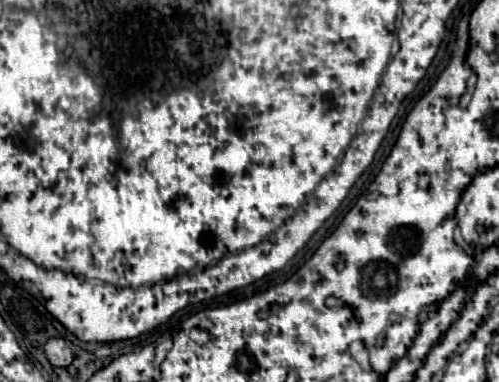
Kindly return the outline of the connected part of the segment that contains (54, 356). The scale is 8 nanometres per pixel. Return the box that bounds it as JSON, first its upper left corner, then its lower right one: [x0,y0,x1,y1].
[45,338,73,366]

